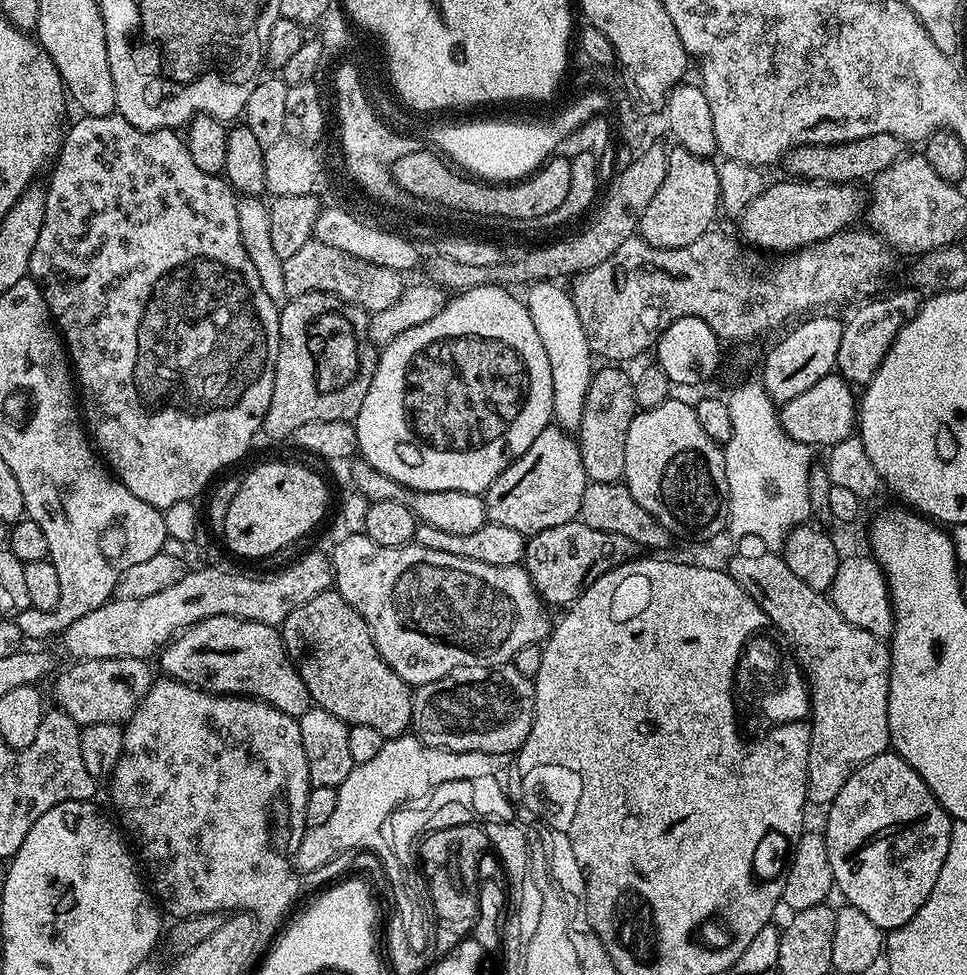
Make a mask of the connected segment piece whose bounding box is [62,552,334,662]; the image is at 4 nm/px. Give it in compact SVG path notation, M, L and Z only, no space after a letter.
M320 552L306 553L297 564L288 564L273 576L243 576L224 568L200 567L197 572L185 571L184 577L174 582L174 586L158 590L158 594L150 594L150 598L113 598L98 606L98 610L82 614L78 622L62 633L65 650L76 662L102 658L152 658L185 628L206 618L233 616L259 624L283 625L284 619L298 610L298 606L329 591L334 584L331 559Z

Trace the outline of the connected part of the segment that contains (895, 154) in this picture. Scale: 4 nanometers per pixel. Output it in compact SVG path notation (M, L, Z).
M874 134L866 138L858 138L851 140L845 144L807 144L806 146L798 146L792 148L785 154L782 167L785 168L789 177L798 180L811 180L818 184L856 184L865 180L871 181L878 173L884 169L888 169L894 161L905 155L906 142L896 135L892 134Z

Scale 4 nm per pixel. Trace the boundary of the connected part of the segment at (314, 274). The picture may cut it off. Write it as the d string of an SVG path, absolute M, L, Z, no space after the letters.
M314 238L283 262L282 282L286 284L284 295L288 298L311 292L332 292L371 314L386 310L386 306L398 302L406 287L405 277L401 273L374 262L359 260L342 250L334 250L334 246L326 246Z

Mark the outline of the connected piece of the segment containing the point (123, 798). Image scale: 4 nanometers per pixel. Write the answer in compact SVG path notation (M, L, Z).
M160 678L153 683L146 698L142 698L135 714L123 725L123 729L124 749L110 777L112 804L116 807L115 819L129 837L132 835L136 839L135 851L138 853L139 863L146 873L147 883L155 899L162 908L164 903L163 911L168 911L172 918L222 912L251 913L261 925L273 921L275 914L271 909L272 892L278 886L279 879L284 880L284 872L294 870L294 857L306 831L306 798L310 785L306 770L306 750L302 750L302 734L297 717L282 714L282 710L246 696L222 696L193 688L191 684L183 684L181 680Z

